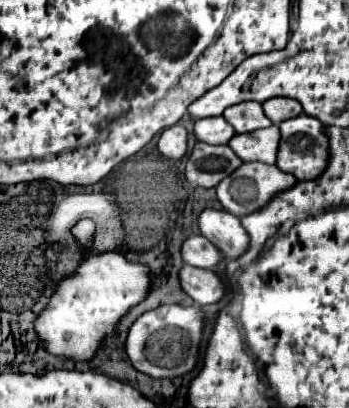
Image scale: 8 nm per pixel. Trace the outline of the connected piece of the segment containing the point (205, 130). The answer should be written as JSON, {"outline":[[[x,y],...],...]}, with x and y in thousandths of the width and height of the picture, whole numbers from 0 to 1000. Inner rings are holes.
{"outline":[[[605,284],[605,289],[559,294],[559,338],[570,348],[650,353],[668,328],[673,328],[668,309],[656,309],[639,284]]]}

